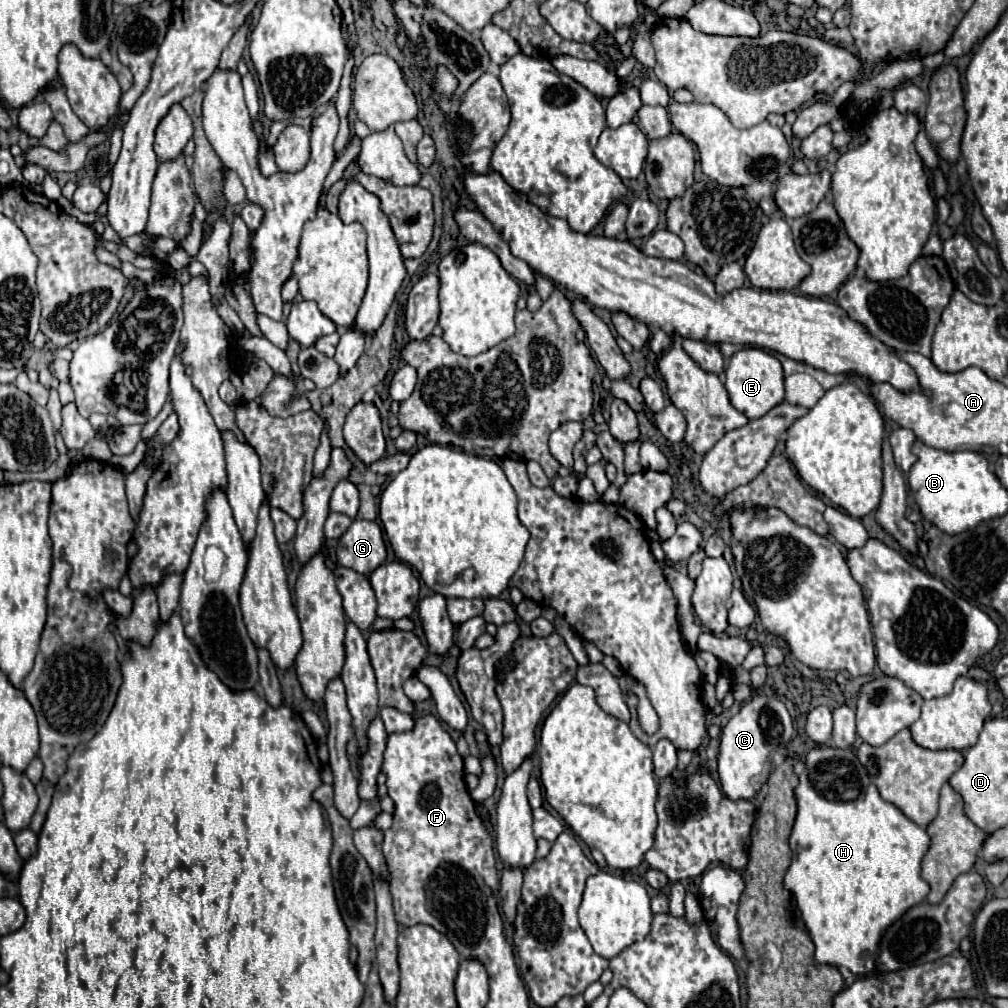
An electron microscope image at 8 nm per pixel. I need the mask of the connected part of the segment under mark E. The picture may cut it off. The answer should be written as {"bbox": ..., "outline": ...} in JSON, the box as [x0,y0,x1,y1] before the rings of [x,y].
{"bbox":[725,348,783,420],"outline":[[[745,348],[735,352],[729,358],[729,364],[725,368],[725,388],[729,392],[731,404],[743,412],[749,420],[761,418],[767,414],[773,406],[777,406],[783,398],[783,368],[775,356],[771,356],[765,350],[759,348]]]}

